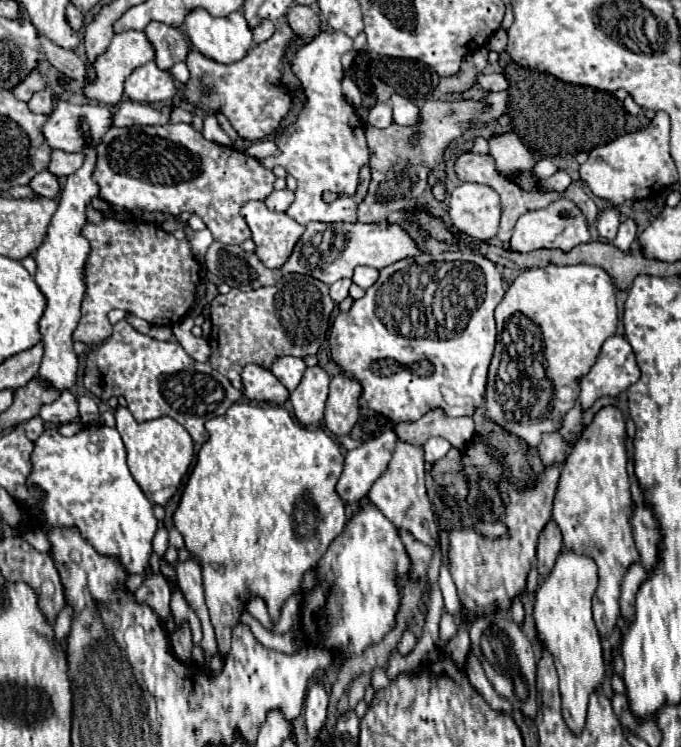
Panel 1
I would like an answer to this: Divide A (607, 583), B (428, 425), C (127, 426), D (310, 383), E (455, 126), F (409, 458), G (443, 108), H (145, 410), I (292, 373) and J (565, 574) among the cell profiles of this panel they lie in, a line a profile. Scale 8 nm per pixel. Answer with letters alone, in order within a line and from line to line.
A
B
C
D
E G
F
H
I
J

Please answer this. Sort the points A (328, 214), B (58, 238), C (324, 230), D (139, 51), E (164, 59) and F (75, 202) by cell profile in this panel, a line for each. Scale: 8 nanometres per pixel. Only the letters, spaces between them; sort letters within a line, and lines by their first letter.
A
B F
C
D
E

